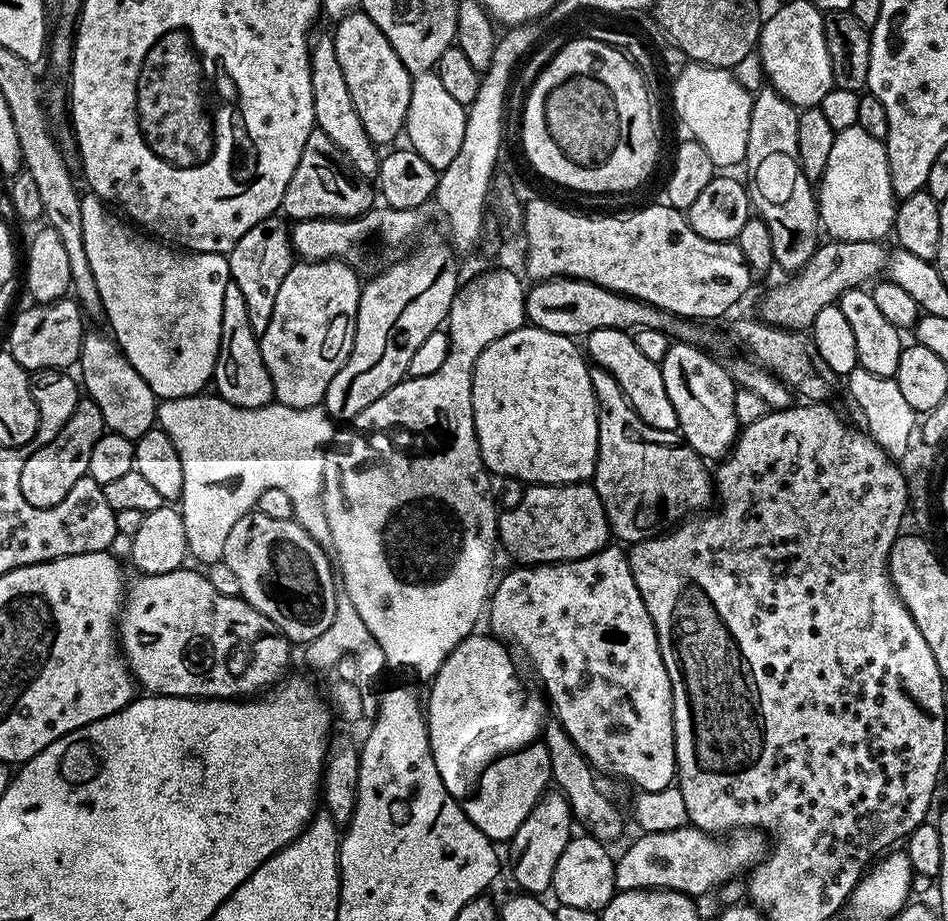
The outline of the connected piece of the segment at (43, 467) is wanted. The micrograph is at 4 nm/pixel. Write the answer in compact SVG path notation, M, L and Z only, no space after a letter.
M81 398L74 414L70 414L70 419L66 421L66 426L58 430L58 435L52 441L32 448L30 458L26 466L22 466L20 475L22 498L26 498L26 502L30 502L30 506L35 508L58 506L58 502L62 502L62 498L70 494L74 482L88 475L90 453L94 451L94 445L98 443L98 438L104 436L105 431L98 402Z

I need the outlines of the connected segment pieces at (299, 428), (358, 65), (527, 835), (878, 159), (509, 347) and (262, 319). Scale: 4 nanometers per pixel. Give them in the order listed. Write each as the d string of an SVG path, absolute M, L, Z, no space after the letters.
M201 394L177 400L160 400L156 424L170 438L170 442L174 442L174 450L178 450L178 458L182 462L183 490L178 509L184 516L186 542L192 560L201 560L204 566L221 563L226 538L230 538L234 522L253 511L264 488L270 487L278 487L290 494L296 507L296 523L301 524L319 544L328 546L333 543L330 518L324 505L324 471L328 447L333 443L334 421L323 407L291 408L273 402L261 408L243 408L226 402L221 396Z
M363 10L343 16L335 28L336 32L331 33L334 50L342 66L342 75L346 77L350 98L354 98L354 110L358 110L362 126L366 126L366 134L370 134L377 146L384 146L399 132L401 135L405 131L408 107L412 101L413 73L402 62L402 58L398 58L386 34L378 30L378 26Z
M549 790L541 796L540 800L530 810L526 822L518 826L512 836L512 876L521 893L544 894L551 889L554 878L554 866L558 866L558 858L562 858L562 850L566 850L568 843L574 835L574 817L568 799L559 790Z
M860 127L837 132L826 170L818 181L818 207L823 231L833 240L883 241L896 223L898 198L892 193L892 179L885 141L866 134Z
M525 326L498 338L498 342L490 342L486 350L478 358L472 371L472 409L474 410L474 426L480 453L484 459L484 466L489 473L500 476L517 476L525 480L525 485L533 484L583 484L591 481L596 475L596 459L598 458L598 414L596 413L596 399L594 386L590 382L589 361L585 353L576 349L577 341L571 336L554 334L550 330L542 330Z
M279 215L267 216L262 222L258 222L258 226L250 226L250 230L246 230L242 238L238 238L232 251L227 253L227 258L231 283L236 284L238 290L242 290L242 298L246 298L246 314L250 314L250 326L259 338L266 326L270 326L278 289L294 263L289 225Z

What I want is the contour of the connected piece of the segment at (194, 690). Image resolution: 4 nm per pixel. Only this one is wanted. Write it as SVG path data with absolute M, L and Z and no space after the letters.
M183 566L172 573L140 574L136 578L126 592L126 607L118 621L118 639L128 668L145 693L234 700L251 697L275 685L285 675L290 649L288 637L240 596L218 594L203 571L195 572L190 566Z

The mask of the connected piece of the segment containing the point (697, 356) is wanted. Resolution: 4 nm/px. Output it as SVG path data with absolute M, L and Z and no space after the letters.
M673 343L666 358L659 363L666 394L678 414L678 431L684 441L703 456L705 461L719 462L732 451L742 426L734 412L736 384L723 363L711 360L703 347L695 344Z

